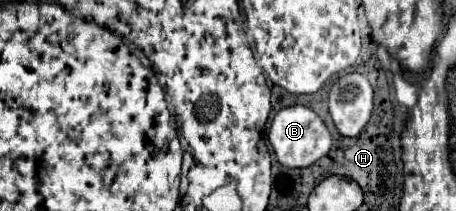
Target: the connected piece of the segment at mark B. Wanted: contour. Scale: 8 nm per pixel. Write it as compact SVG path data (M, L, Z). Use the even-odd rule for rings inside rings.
M296 104L296 106L288 106L288 108L280 110L274 116L272 126L268 130L268 142L272 144L276 158L282 166L286 166L286 168L308 168L314 162L318 162L322 156L328 154L328 150L332 146L332 136L316 112L312 112L306 106Z

